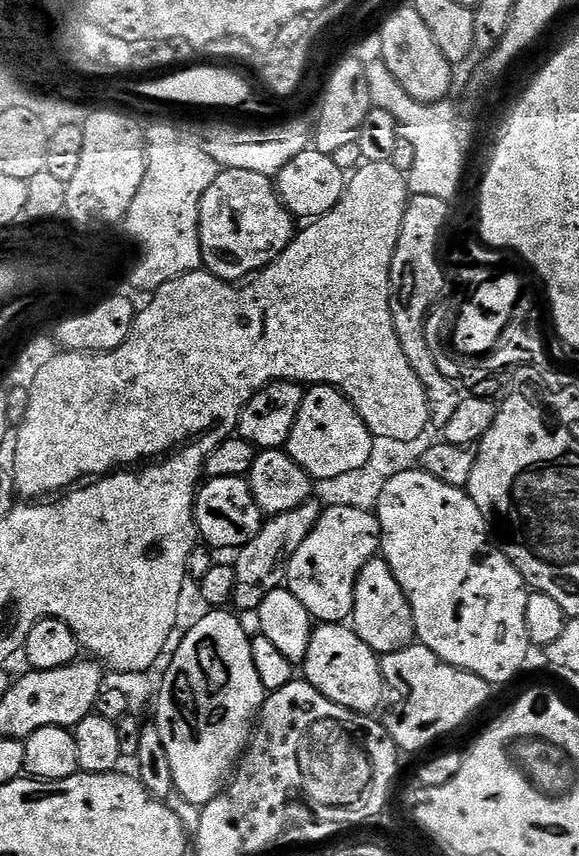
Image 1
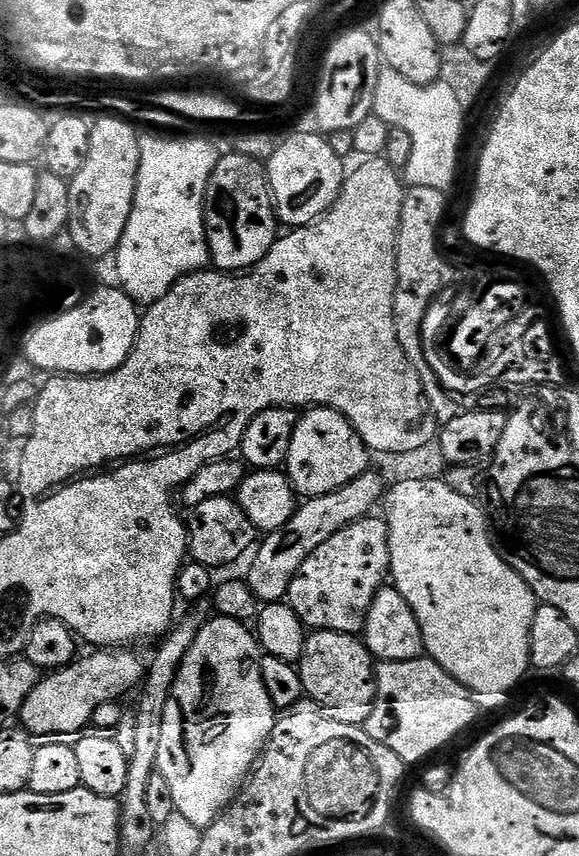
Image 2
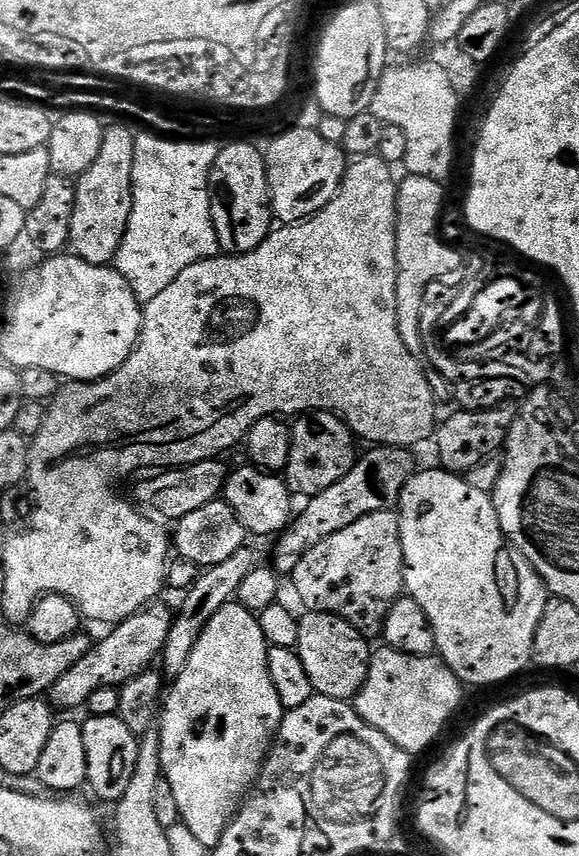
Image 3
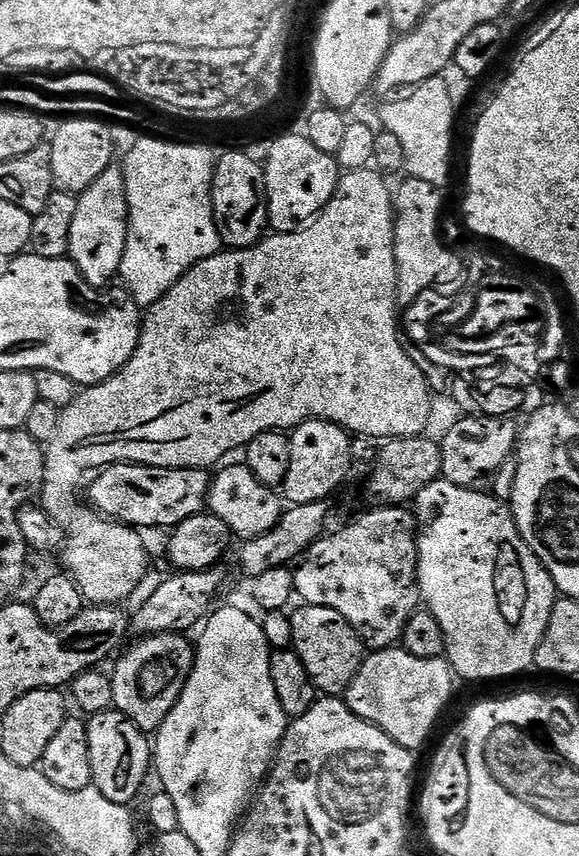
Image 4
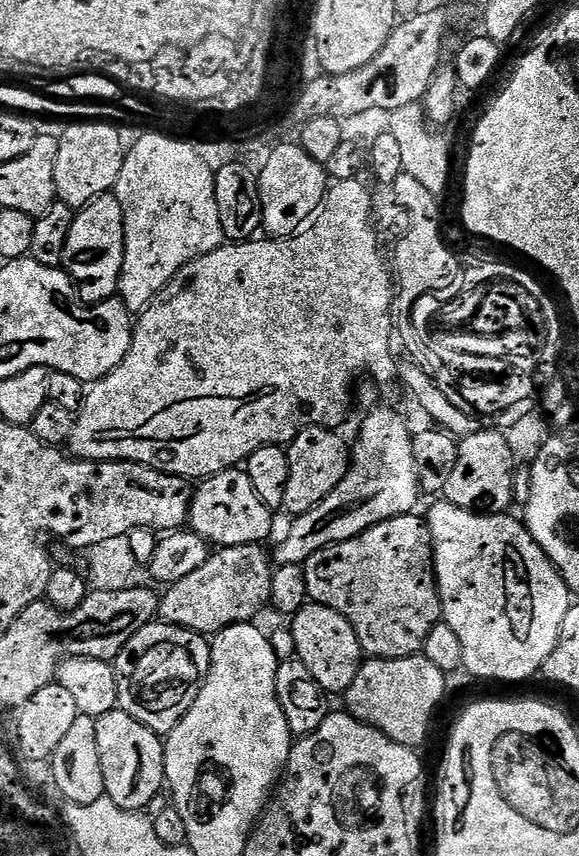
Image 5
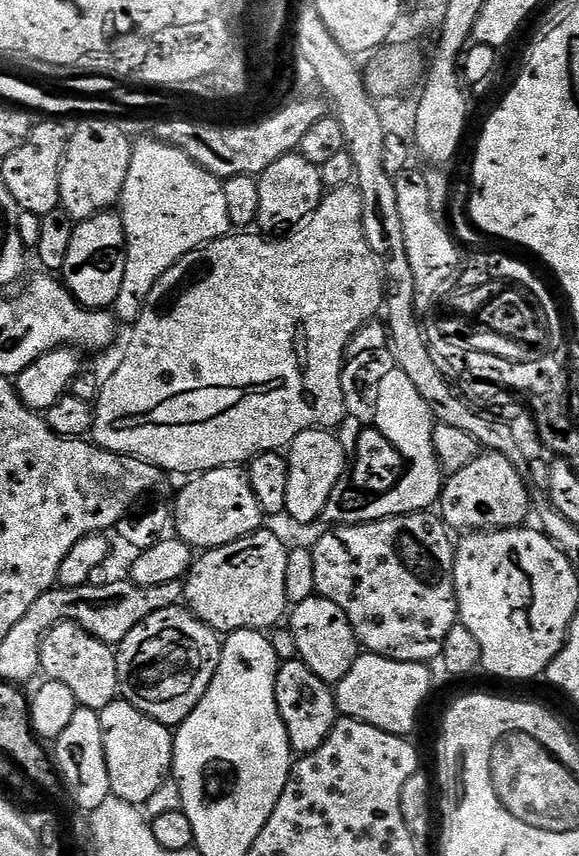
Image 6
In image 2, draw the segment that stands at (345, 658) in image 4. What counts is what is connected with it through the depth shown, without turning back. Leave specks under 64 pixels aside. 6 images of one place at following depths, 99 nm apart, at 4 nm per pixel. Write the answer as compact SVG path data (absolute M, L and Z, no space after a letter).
M324 626L305 639L304 655L300 657L298 667L304 691L311 699L321 702L349 700L352 704L373 699L376 679L374 657L359 635L351 636L346 631Z

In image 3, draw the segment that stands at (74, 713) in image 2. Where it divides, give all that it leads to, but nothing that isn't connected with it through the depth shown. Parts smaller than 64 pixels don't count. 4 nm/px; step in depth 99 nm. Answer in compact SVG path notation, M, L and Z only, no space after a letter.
M161 602L135 612L130 618L121 620L111 629L112 632L105 640L100 640L89 647L88 652L58 682L54 682L50 689L50 700L57 709L76 708L87 705L90 694L102 686L119 686L125 684L132 676L145 671L152 659L159 657L164 650L164 643L170 634L173 609L168 609Z

